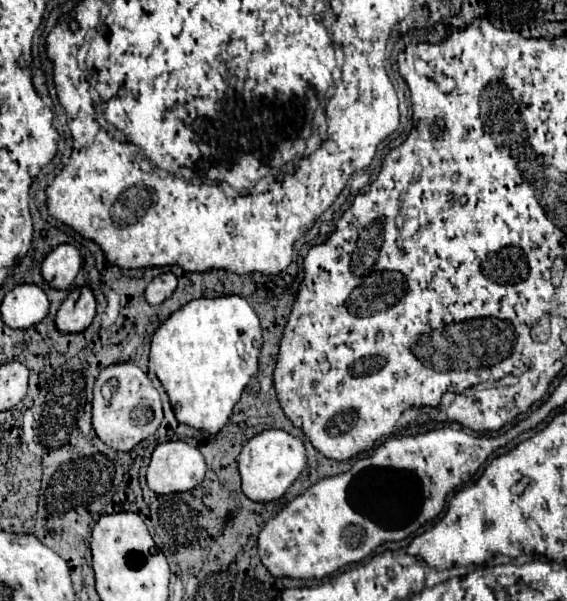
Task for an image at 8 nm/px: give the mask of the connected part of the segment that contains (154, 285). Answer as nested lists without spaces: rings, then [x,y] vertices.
[[[164,272],[146,286],[144,298],[148,304],[160,304],[166,298],[170,298],[174,290],[176,290],[176,276],[172,272]]]

